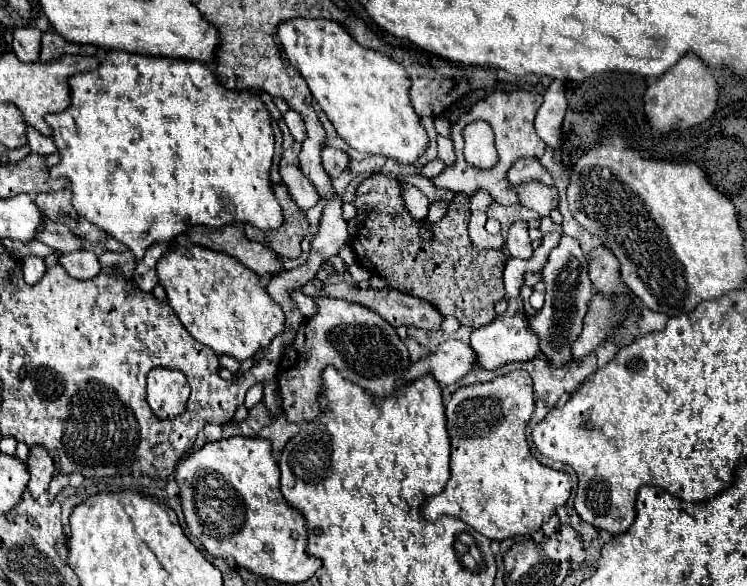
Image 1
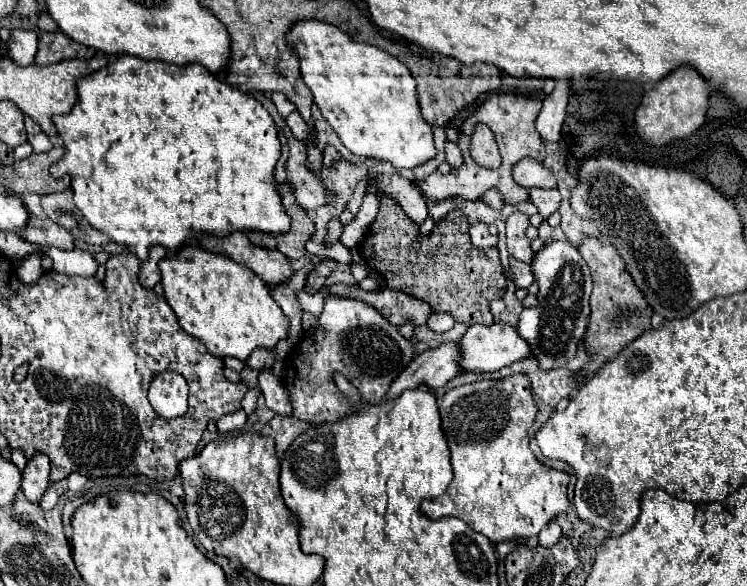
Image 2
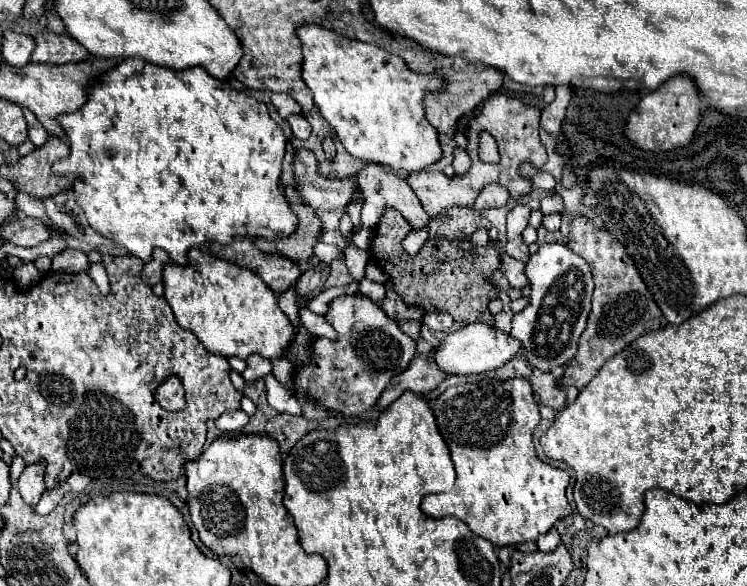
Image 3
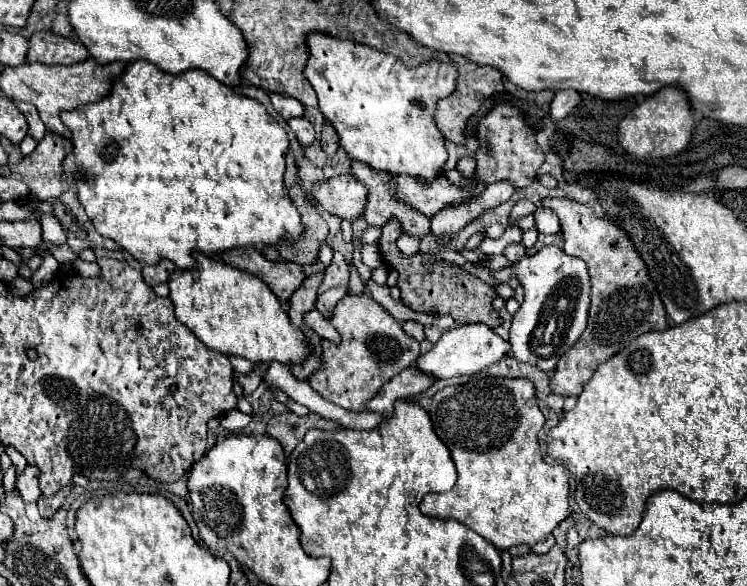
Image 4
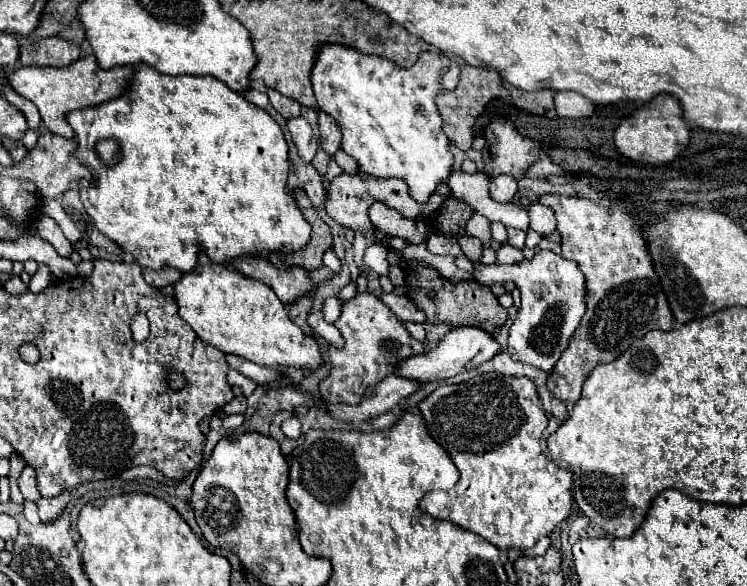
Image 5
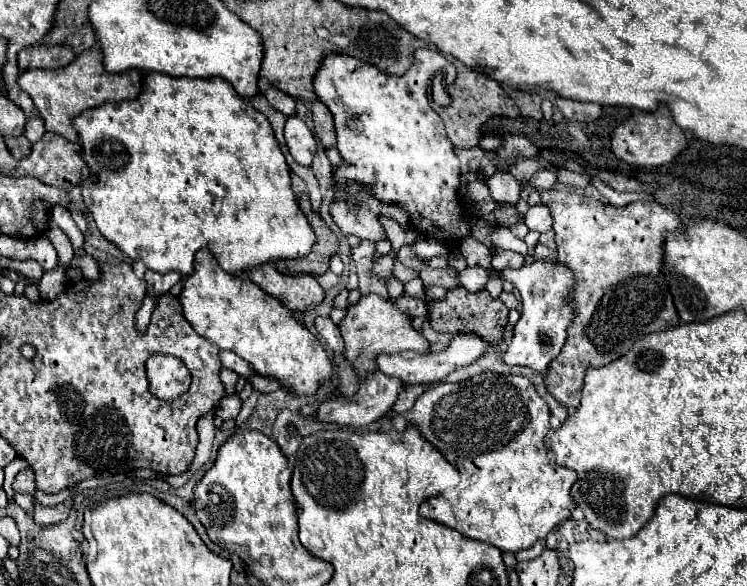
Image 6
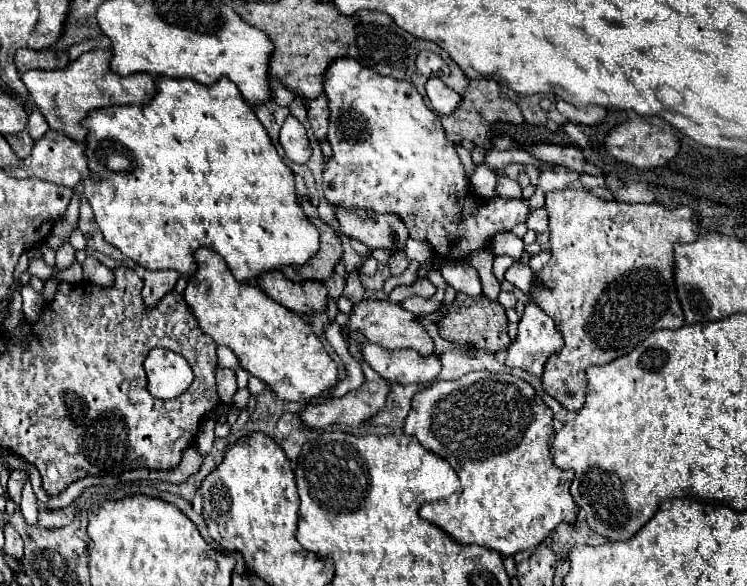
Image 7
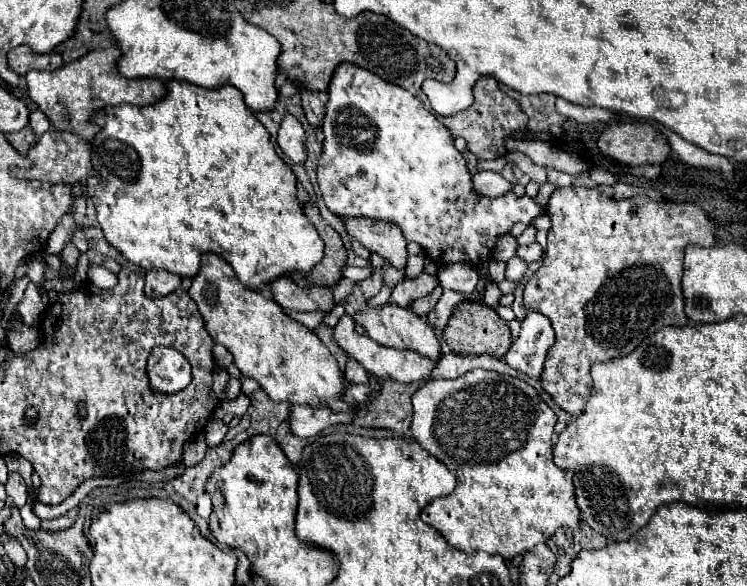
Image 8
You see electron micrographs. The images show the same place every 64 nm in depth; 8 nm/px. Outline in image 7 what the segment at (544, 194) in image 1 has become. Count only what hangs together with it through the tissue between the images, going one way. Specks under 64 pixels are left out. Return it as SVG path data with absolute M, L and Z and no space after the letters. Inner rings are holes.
M556 190L556 192L548 192L546 194L546 210L548 210L548 216L550 216L550 244L552 244L552 262L548 262L540 272L540 280L546 284L546 290L536 290L534 296L536 296L536 302L544 308L544 312L548 312L556 324L560 324L560 332L564 336L564 348L556 354L552 354L546 362L546 368L544 368L544 374L542 374L542 386L544 390L556 398L566 410L570 412L578 412L584 404L584 396L586 396L586 378L584 378L584 372L588 366L596 366L596 364L608 364L612 360L616 360L618 356L624 356L628 354L638 342L642 342L648 334L652 334L654 330L662 330L662 328L670 328L670 330L676 330L684 324L684 316L682 316L682 308L680 308L680 302L676 298L676 288L674 288L674 280L672 280L672 268L674 268L674 256L672 256L672 244L676 242L692 242L698 238L698 222L696 222L696 216L694 212L688 208L688 206L680 206L680 208L664 208L662 204L658 202L650 202L650 204L644 204L644 202L616 202L616 200L604 200L604 198L598 198L594 196L592 192L588 190Z

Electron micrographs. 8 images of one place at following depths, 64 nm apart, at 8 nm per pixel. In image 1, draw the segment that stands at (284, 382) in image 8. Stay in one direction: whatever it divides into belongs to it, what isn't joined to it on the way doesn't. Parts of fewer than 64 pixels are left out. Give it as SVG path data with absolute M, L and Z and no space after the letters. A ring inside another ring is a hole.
M182 246L170 250L160 258L160 264L156 264L156 274L160 286L166 290L168 304L172 306L184 328L192 334L192 338L200 340L216 354L228 354L236 360L246 360L252 358L262 346L270 346L276 334L284 332L284 312L270 298L264 284L260 282L260 276L250 268L244 268L244 264L224 252L214 252L204 246Z

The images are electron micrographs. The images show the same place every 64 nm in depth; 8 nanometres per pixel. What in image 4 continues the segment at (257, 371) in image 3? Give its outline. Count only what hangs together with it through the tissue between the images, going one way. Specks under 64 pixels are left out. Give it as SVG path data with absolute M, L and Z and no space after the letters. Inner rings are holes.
M256 364L256 366L254 366L254 370L252 370L250 374L238 374L238 376L234 376L234 378L242 384L244 392L246 392L246 394L250 394L250 392L252 392L260 382L262 382L262 378L264 378L266 370L268 370L268 364Z

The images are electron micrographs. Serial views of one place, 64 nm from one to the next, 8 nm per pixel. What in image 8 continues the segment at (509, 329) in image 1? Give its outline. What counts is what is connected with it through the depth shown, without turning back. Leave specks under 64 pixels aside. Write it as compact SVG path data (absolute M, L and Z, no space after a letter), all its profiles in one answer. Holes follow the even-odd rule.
M344 314L338 324L334 326L334 340L336 344L348 352L350 356L354 356L370 374L378 376L380 380L396 380L396 382L402 382L402 384L412 384L412 382L418 382L418 380L424 380L432 374L432 368L436 368L436 362L434 360L428 360L424 356L420 356L418 352L412 352L412 350L396 350L396 348L386 348L386 346L380 346L378 342L370 340L368 336L358 336L354 332L354 320Z

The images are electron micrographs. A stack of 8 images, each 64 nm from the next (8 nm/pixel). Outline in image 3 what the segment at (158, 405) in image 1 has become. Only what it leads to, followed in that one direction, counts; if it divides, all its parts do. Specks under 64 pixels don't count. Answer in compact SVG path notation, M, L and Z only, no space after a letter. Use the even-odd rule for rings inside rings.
M178 376L164 378L164 382L160 382L160 388L156 388L154 392L154 400L166 412L180 412L180 408L184 408L186 404L182 380Z

